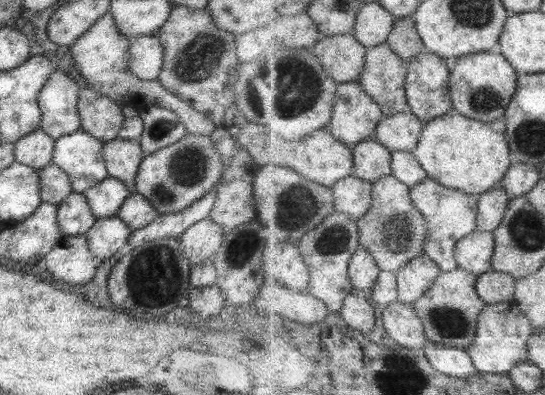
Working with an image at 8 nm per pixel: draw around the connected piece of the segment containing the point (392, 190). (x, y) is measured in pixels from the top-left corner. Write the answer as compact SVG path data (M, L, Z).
M391 175L373 184L371 209L358 218L360 245L366 247L376 259L381 270L397 273L425 253L427 243L427 220L424 213L411 199L411 187Z

